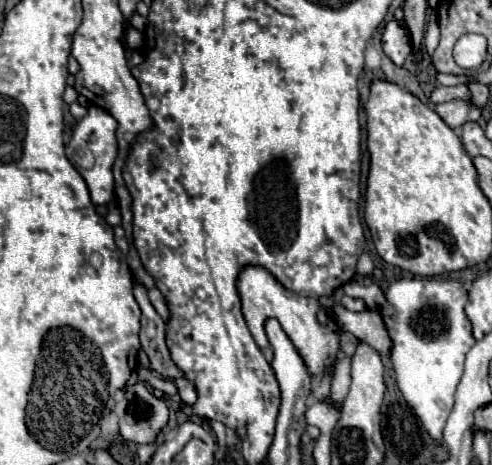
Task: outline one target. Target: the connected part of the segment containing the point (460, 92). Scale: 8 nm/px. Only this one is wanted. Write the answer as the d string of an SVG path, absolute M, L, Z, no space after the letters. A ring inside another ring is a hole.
M465 84L461 86L437 86L433 92L431 92L431 102L433 104L441 104L441 102L449 102L449 100L455 100L455 98L463 98L463 100L469 100L469 90Z

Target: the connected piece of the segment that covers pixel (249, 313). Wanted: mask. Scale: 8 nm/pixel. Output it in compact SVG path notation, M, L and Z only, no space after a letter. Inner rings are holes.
M247 266L241 274L239 274L239 282L237 282L237 290L241 296L241 304L243 304L243 316L247 320L249 332L255 338L259 348L269 348L267 342L267 334L265 334L265 322L267 318L275 318L279 320L281 328L285 330L285 334L289 336L289 340L293 342L293 346L297 348L297 352L301 354L309 374L313 378L323 378L323 374L329 370L333 374L333 368L337 364L337 354L341 350L341 342L339 342L339 326L337 322L327 316L327 324L319 322L317 314L321 310L321 304L317 298L307 298L307 296L299 296L299 294L287 294L291 290L287 290L285 286L281 286L273 274L269 274L265 268L259 266Z

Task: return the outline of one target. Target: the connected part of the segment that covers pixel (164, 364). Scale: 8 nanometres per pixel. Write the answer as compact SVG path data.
M133 280L133 294L143 312L141 316L141 350L149 356L151 368L159 372L163 378L177 378L179 370L169 358L169 350L165 346L165 322L153 308L147 296L147 288Z

